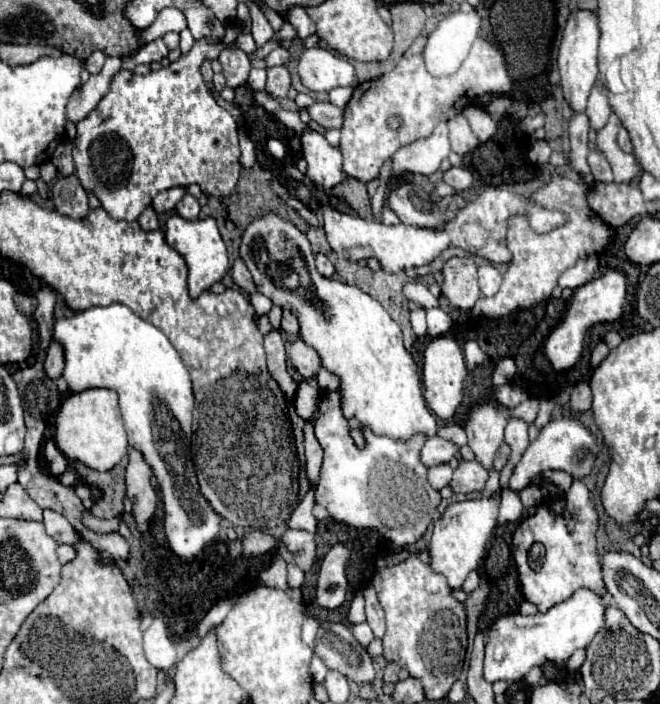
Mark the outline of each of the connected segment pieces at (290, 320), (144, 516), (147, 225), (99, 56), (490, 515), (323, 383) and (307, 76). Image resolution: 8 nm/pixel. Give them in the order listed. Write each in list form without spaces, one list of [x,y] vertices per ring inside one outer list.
[[[283,311],[283,321],[281,321],[281,331],[297,335],[299,333],[299,323],[297,317],[291,311]]]
[[[129,449],[129,465],[127,465],[127,497],[133,501],[133,517],[137,523],[137,531],[143,533],[149,527],[149,519],[157,507],[157,493],[151,485],[151,467],[145,463],[137,449]]]
[[[147,207],[147,209],[141,213],[139,225],[141,225],[141,229],[145,229],[145,231],[157,231],[157,229],[159,229],[157,213],[153,211],[153,207]]]
[[[95,51],[95,53],[85,61],[85,67],[87,67],[89,73],[99,73],[101,67],[103,67],[103,61],[105,61],[105,53]]]
[[[497,495],[491,499],[473,499],[453,503],[433,527],[433,539],[429,545],[431,553],[431,569],[435,573],[445,575],[447,585],[451,589],[459,589],[465,577],[477,569],[479,561],[485,555],[487,544],[495,530],[495,517],[497,517]]]
[[[325,367],[317,373],[317,381],[319,381],[319,387],[327,391],[337,391],[341,385],[341,379],[335,373],[329,373]]]
[[[305,49],[297,73],[301,83],[311,91],[331,91],[335,87],[355,87],[355,73],[345,57],[339,57],[327,49]]]

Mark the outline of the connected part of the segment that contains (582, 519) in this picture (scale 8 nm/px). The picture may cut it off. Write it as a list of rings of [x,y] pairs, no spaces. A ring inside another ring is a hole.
[[[573,481],[571,489],[567,491],[569,507],[577,515],[577,525],[573,533],[565,527],[565,517],[555,517],[547,509],[547,505],[541,505],[537,513],[529,519],[525,519],[517,531],[513,533],[513,557],[519,571],[521,591],[527,601],[535,603],[541,613],[547,613],[553,605],[569,599],[577,589],[589,589],[597,593],[599,597],[605,597],[607,591],[603,587],[601,579],[601,565],[597,555],[597,543],[595,543],[595,531],[597,531],[597,509],[591,499],[589,489],[581,481]],[[533,543],[543,543],[547,549],[543,567],[539,571],[533,571],[527,565],[527,553]]]

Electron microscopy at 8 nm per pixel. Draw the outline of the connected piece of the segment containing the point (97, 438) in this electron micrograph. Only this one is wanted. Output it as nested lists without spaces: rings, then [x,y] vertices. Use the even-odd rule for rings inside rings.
[[[87,389],[81,393],[71,393],[57,414],[55,443],[71,461],[81,461],[95,471],[113,469],[127,453],[127,433],[121,421],[117,393],[111,389]]]

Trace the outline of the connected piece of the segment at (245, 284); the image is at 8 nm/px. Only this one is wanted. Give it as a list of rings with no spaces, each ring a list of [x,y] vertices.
[[[235,259],[231,275],[233,275],[233,281],[239,289],[243,289],[247,293],[255,293],[255,283],[251,279],[251,273],[249,273],[249,269],[245,267],[245,263],[241,259]]]

